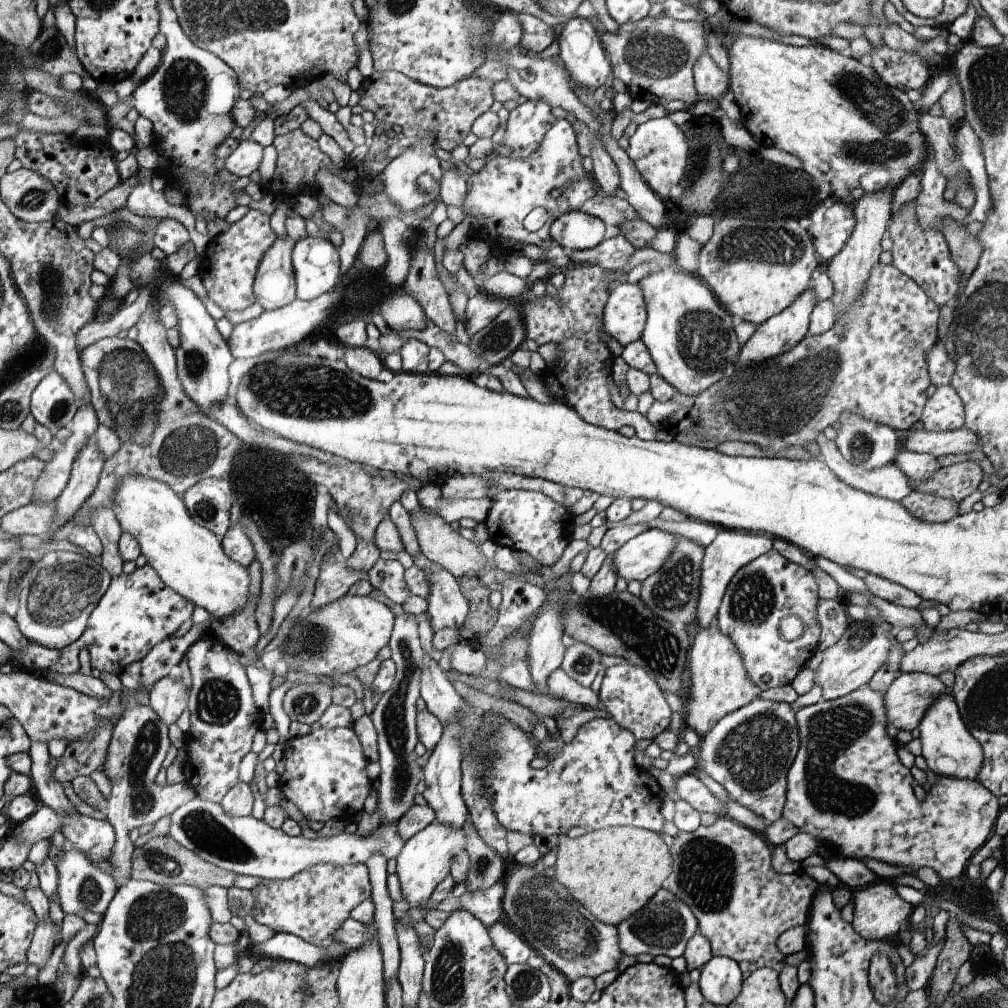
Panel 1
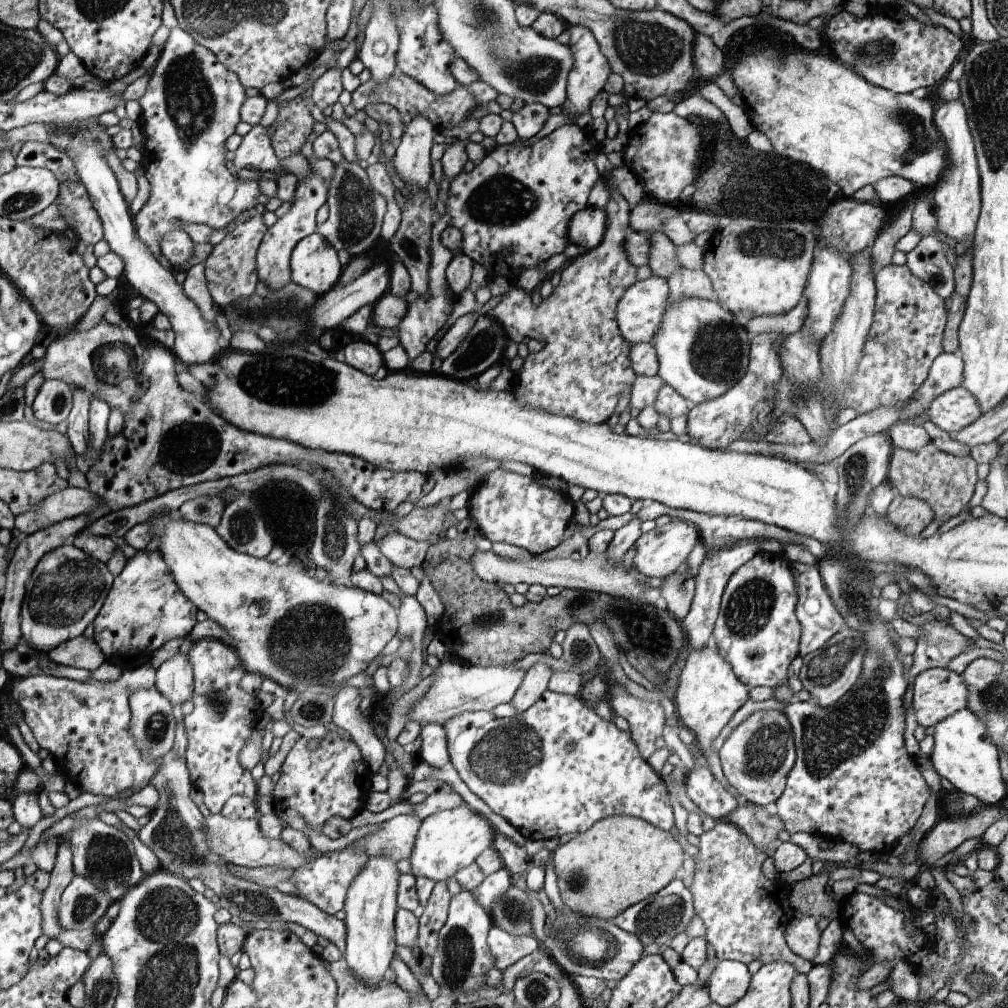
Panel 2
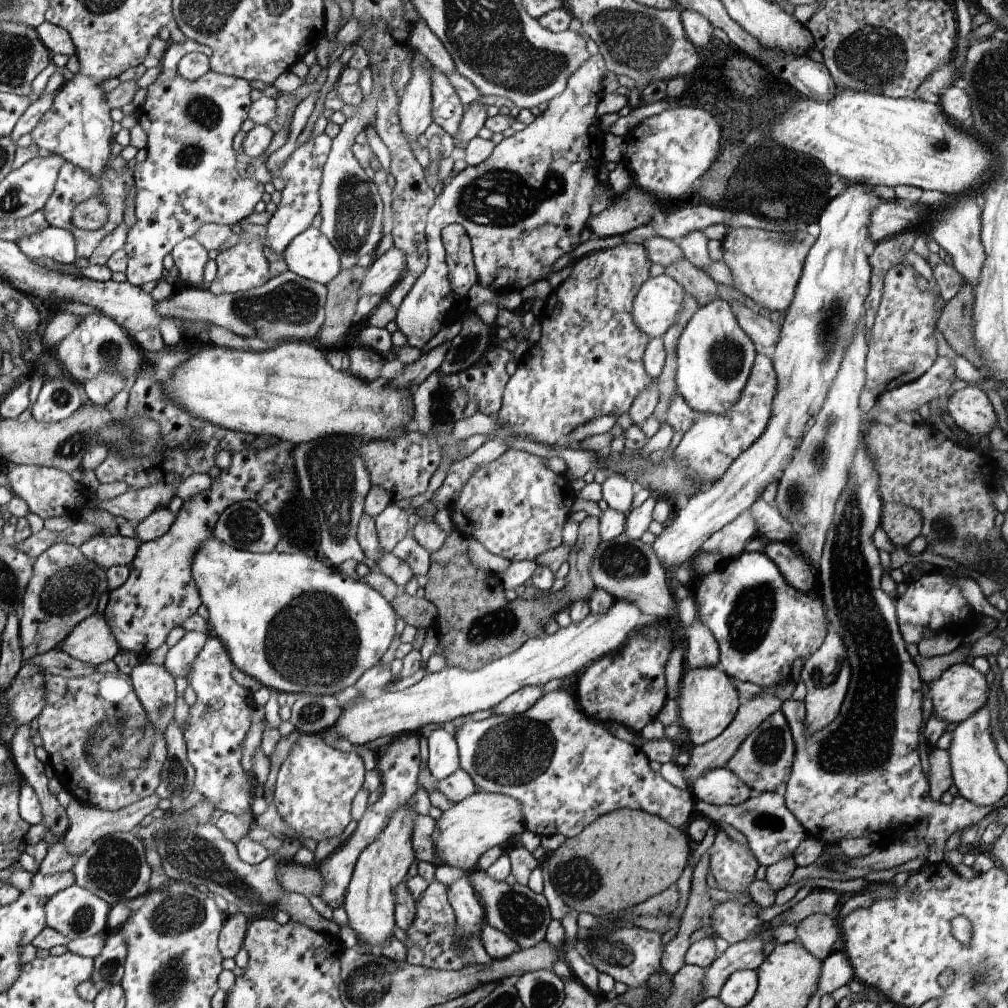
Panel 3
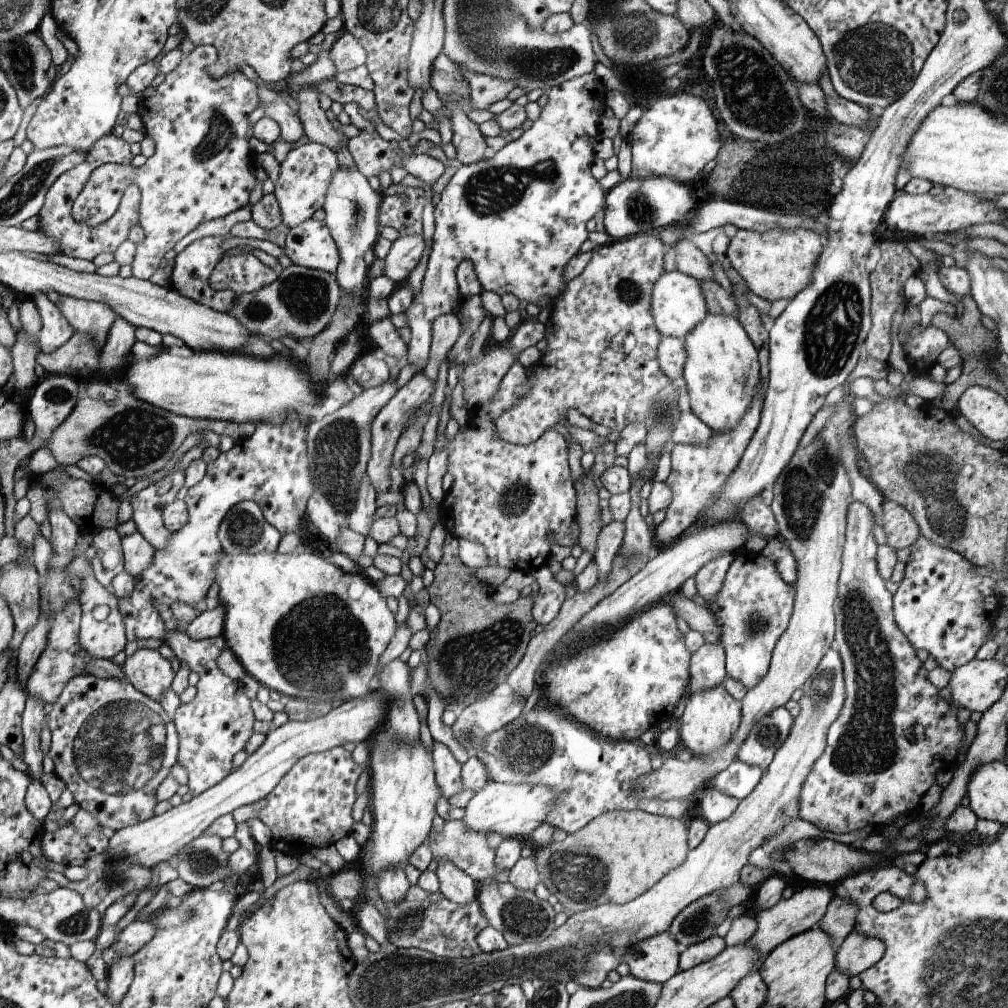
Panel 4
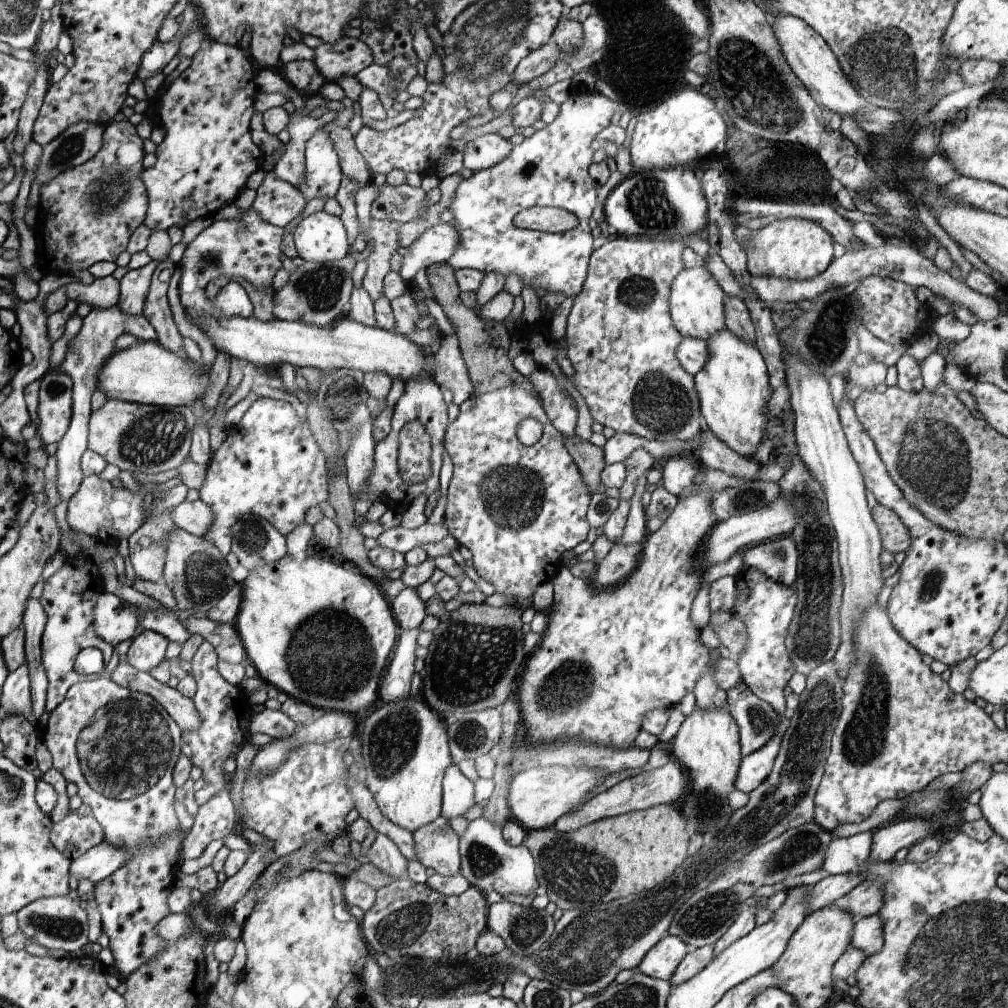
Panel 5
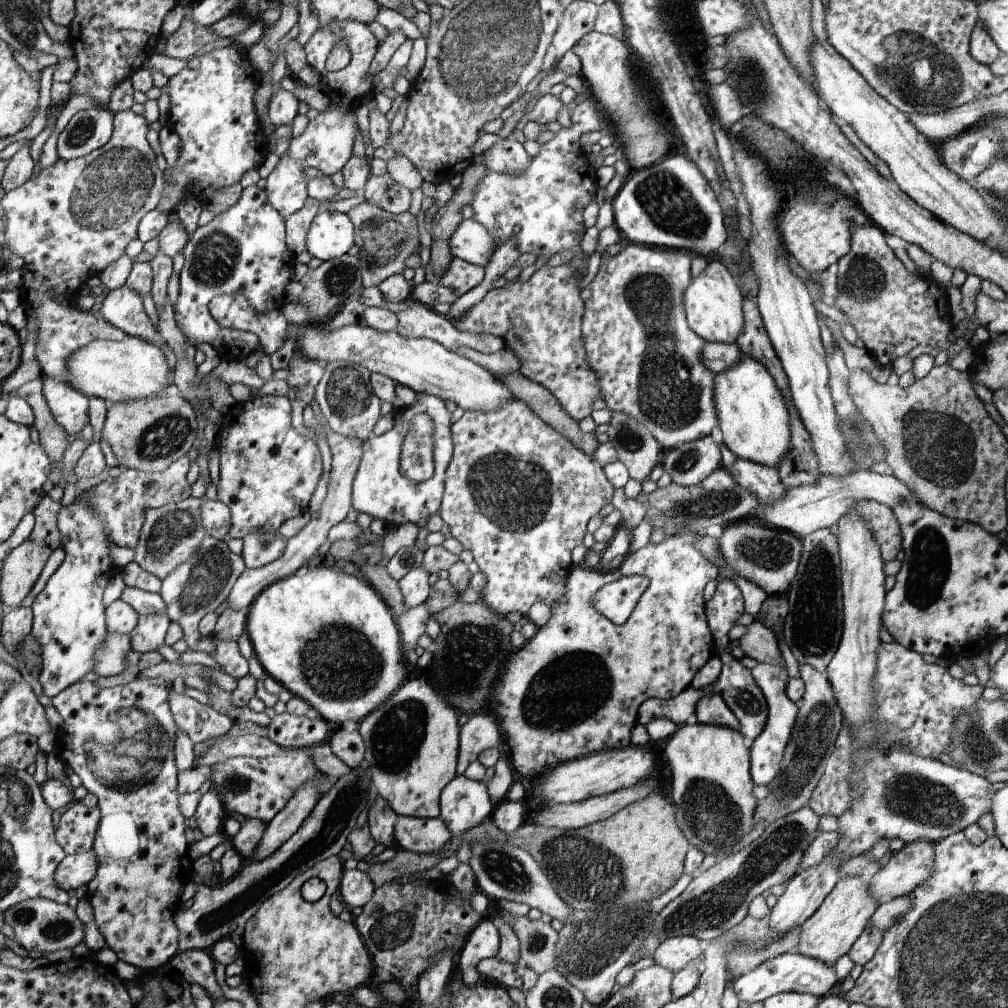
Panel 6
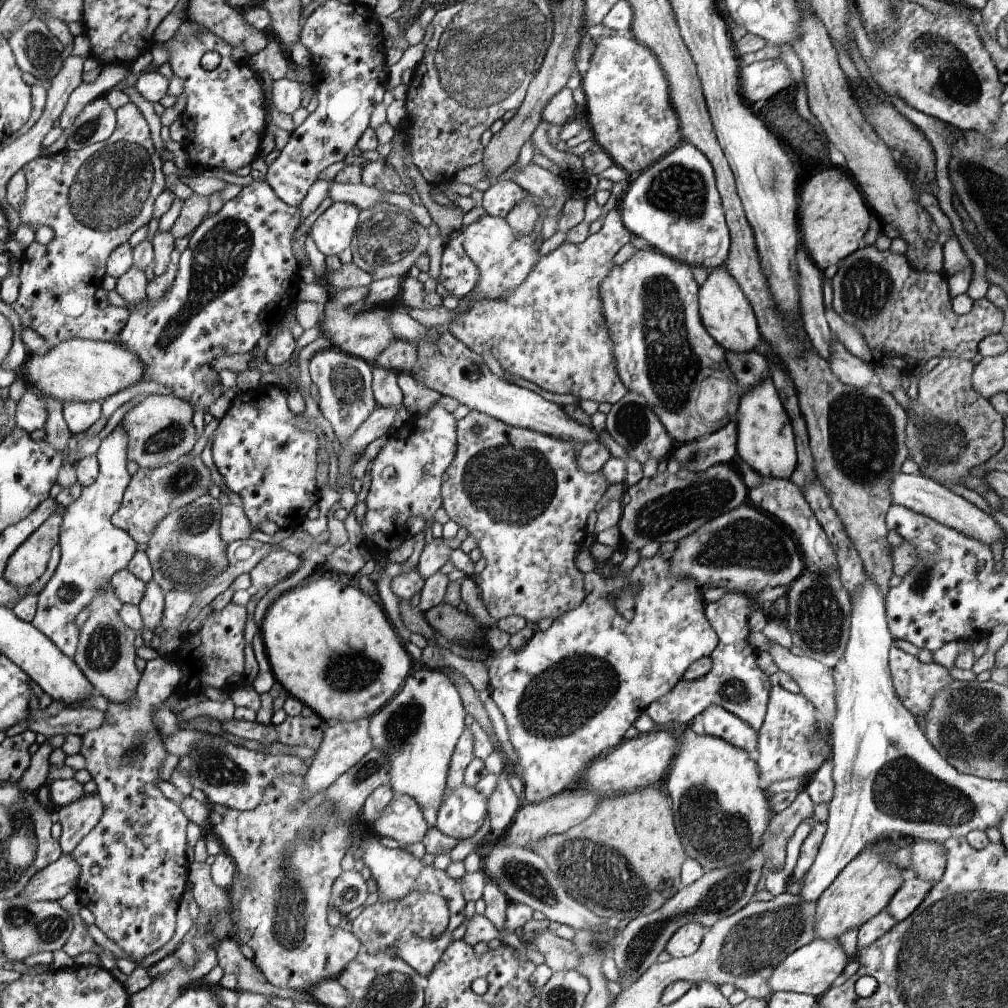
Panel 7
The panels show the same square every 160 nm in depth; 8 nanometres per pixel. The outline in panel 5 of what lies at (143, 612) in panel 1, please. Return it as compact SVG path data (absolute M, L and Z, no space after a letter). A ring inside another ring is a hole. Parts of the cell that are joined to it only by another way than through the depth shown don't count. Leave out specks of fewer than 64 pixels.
M254 398L252 406L244 413L239 424L226 428L226 439L220 448L214 452L214 457L208 463L206 478L200 487L200 502L210 506L212 524L202 534L208 542L212 542L222 556L227 556L231 550L230 526L240 516L256 513L268 520L272 526L286 537L296 526L306 522L306 512L329 500L328 476L324 466L324 454L320 452L306 420L300 420L292 406L284 400L272 398Z

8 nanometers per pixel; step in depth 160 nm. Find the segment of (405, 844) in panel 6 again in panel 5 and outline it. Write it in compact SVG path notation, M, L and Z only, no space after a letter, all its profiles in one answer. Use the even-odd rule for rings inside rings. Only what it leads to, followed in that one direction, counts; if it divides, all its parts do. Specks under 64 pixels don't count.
M442 816L412 832L416 858L425 868L432 868L436 875L456 876L461 873L462 859L459 836L450 821Z

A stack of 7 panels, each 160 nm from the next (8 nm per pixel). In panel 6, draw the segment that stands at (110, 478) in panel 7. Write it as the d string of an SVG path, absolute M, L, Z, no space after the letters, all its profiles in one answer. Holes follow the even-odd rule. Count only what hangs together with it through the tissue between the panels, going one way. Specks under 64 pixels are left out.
M86 498L75 500L70 506L61 508L58 518L58 528L60 535L63 536L62 545L66 558L50 576L46 587L36 596L31 606L33 611L31 636L40 644L40 650L42 650L42 669L39 681L44 695L51 698L70 685L78 683L88 672L94 671L94 652L102 646L104 638L108 636L103 604L104 588L109 586L111 578L118 571L110 558L110 552L112 552L110 544L113 542L110 542L108 534L104 532L102 520L94 516L94 510Z

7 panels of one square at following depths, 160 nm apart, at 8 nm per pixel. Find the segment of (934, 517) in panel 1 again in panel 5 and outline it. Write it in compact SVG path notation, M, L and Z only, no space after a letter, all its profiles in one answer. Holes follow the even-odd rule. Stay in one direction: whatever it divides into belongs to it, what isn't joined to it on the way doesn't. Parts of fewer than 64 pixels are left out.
M876 504L871 512L881 534L883 549L894 555L906 551L910 547L911 535L900 516L882 504Z

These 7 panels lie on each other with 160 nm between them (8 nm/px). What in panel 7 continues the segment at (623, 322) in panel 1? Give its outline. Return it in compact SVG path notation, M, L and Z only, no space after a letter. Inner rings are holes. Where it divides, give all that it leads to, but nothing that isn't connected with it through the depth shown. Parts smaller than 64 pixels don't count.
M723 267L709 270L708 278L698 290L698 308L704 330L727 352L753 352L762 342L756 316L738 282Z

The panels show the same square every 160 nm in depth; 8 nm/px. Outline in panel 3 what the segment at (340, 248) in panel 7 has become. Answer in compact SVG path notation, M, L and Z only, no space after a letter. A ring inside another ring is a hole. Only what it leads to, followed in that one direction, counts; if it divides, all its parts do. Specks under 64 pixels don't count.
M311 225L297 234L282 252L288 270L327 285L340 274L340 255L330 239Z

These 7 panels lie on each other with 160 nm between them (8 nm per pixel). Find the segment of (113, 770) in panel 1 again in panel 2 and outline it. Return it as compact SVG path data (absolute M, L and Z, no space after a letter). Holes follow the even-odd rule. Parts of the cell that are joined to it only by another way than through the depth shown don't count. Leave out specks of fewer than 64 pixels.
M154 686L134 692L130 706L133 714L130 730L136 744L151 759L162 760L174 744L176 720L172 703Z

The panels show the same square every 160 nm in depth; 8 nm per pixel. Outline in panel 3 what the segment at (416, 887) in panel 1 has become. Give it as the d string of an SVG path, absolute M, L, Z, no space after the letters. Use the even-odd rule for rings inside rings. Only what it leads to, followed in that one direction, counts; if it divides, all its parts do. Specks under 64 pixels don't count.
M476 790L464 800L454 804L436 823L433 833L436 866L449 865L466 873L478 867L479 858L493 846L508 848L526 831L523 804L512 795Z

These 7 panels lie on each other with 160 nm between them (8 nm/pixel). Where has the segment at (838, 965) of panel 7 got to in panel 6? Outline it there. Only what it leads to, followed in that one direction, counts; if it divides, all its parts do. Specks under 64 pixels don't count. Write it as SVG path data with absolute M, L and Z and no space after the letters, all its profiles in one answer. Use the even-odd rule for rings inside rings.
M790 953L770 958L766 962L756 965L754 970L750 970L747 974L742 974L742 976L732 980L730 983L738 1000L746 1001L750 1005L784 992L809 993L818 999L822 999L837 990L838 985L835 968L820 964L820 960L816 960L816 958L806 958L802 954Z

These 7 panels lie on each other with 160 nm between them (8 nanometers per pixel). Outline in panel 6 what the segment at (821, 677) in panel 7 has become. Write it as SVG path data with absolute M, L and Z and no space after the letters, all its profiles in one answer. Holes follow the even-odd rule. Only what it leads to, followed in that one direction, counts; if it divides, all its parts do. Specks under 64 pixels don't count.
M755 620L749 624L748 631L738 640L745 657L752 658L765 664L785 664L779 652L779 642L772 630L768 630L760 621Z

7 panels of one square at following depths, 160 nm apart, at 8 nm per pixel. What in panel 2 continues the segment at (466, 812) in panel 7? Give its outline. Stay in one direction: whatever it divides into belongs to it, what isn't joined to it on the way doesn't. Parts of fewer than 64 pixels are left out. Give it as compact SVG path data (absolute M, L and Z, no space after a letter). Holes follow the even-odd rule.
M429 723L421 728L422 745L417 758L426 761L434 768L446 769L451 767L448 734L444 726Z

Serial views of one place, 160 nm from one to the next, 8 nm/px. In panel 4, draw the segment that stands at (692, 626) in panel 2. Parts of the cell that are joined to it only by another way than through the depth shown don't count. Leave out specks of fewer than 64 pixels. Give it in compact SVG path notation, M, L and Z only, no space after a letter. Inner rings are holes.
M705 644L693 650L689 668L691 694L725 684L725 652L720 644Z

